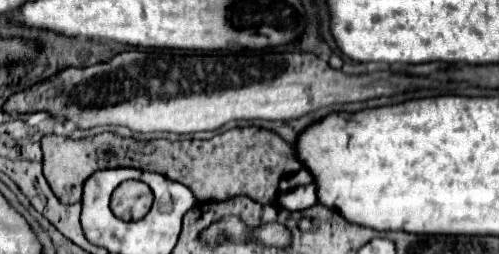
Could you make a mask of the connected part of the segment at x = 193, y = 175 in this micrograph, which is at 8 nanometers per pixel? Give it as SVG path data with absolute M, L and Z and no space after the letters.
M234 127L212 139L190 141L132 141L120 139L114 133L100 133L84 141L72 141L68 137L48 135L42 139L44 151L44 177L54 195L64 203L80 203L84 181L98 169L110 167L134 167L142 171L160 173L172 181L178 181L196 195L200 203L232 199L246 195L258 203L274 203L278 195L278 183L284 175L302 169L302 161L296 155L296 147L284 141L280 135L258 127Z

